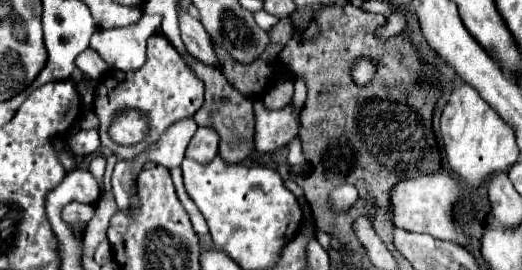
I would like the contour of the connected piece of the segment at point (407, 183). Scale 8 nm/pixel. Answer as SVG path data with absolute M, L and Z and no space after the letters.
M441 170L431 174L421 174L417 178L401 180L389 192L391 220L395 226L407 232L425 232L439 240L449 240L463 246L467 244L467 238L463 234L463 228L455 222L455 214L453 214L455 204L459 204L459 194L461 194L459 184Z

